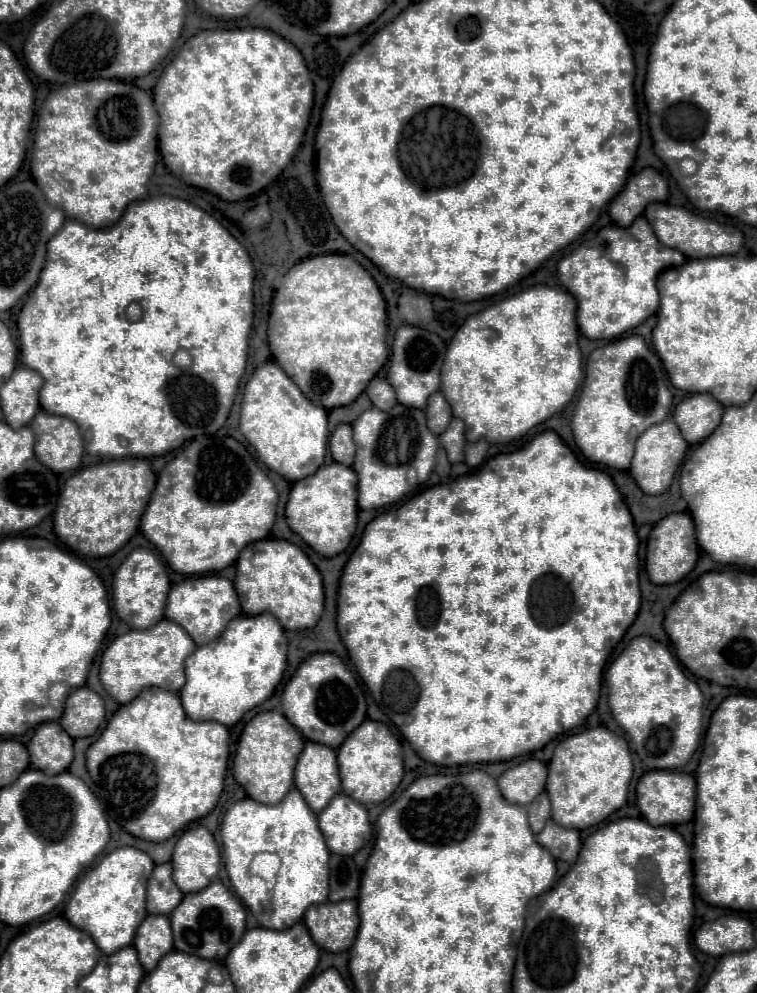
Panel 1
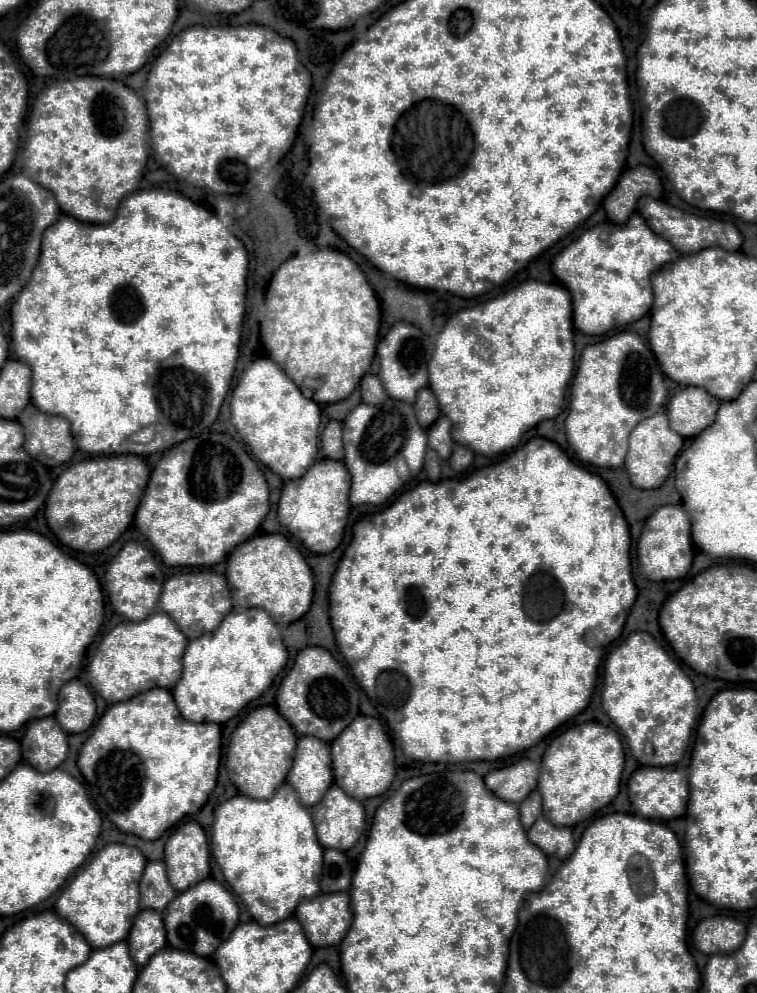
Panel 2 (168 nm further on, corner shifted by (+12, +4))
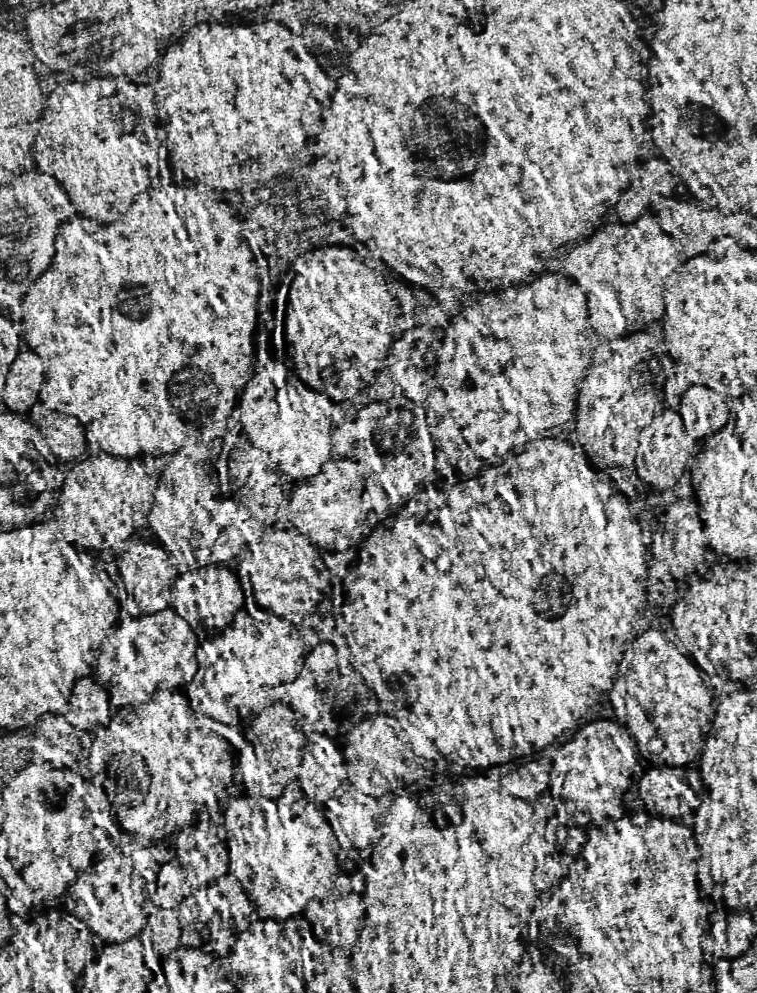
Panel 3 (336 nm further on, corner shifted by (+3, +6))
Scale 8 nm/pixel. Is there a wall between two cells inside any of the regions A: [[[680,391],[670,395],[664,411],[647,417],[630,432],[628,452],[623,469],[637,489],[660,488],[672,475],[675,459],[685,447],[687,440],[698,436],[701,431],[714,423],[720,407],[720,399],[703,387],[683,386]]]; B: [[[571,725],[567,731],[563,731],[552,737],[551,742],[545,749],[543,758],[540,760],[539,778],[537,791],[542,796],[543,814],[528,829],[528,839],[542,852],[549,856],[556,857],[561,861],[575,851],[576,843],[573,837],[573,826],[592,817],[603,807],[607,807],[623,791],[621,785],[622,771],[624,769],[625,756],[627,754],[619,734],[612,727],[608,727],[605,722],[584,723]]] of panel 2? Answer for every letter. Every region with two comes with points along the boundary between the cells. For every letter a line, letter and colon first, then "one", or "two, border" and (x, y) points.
A: two, border (665, 411), (668, 425), (687, 439)
B: two, border (541, 815), (558, 826), (569, 826), (571, 828)

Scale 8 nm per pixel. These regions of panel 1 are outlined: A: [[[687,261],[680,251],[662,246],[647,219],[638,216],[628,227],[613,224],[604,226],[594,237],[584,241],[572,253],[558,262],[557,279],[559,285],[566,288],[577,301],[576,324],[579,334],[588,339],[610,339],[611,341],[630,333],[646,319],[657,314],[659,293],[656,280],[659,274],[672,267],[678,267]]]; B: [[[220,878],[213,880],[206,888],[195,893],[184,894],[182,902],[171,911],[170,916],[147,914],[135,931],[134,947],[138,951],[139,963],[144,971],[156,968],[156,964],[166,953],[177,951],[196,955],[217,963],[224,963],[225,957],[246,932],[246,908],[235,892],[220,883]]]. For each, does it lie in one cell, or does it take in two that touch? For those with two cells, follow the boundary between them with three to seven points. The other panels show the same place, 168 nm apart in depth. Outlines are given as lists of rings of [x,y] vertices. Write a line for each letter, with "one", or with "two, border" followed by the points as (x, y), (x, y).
A: one
B: two, border (169, 916), (171, 932), (173, 947)

